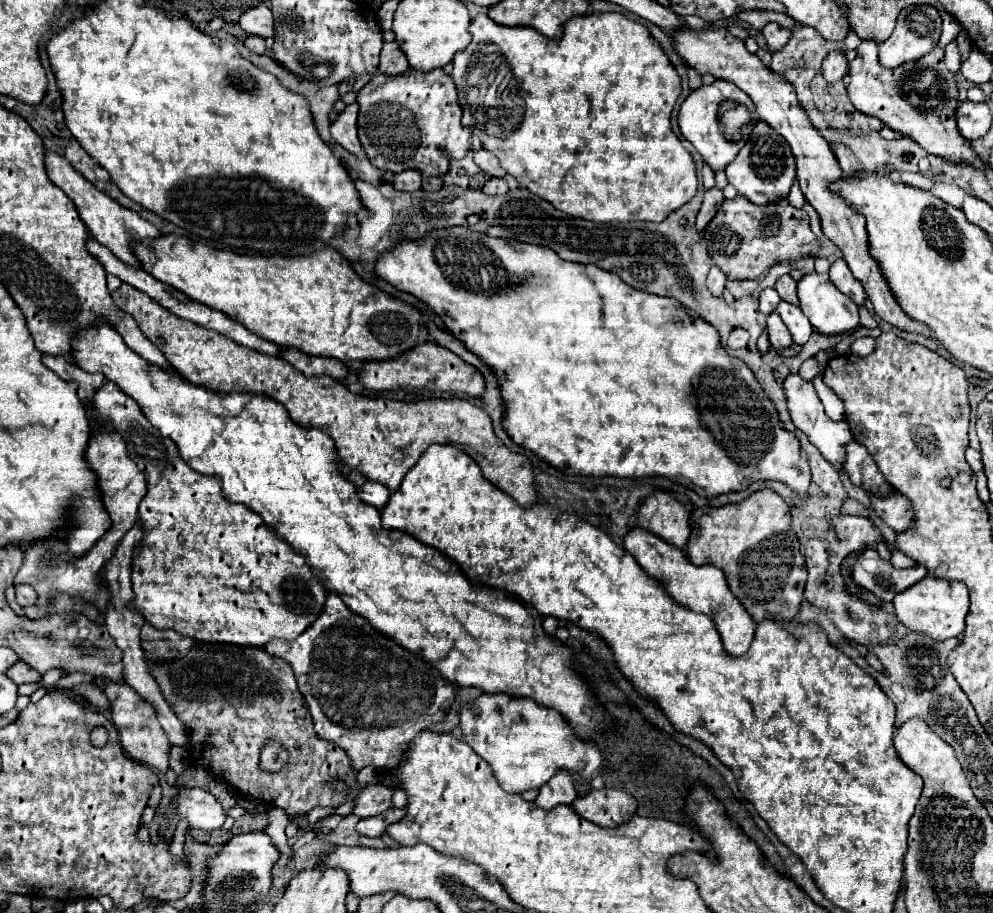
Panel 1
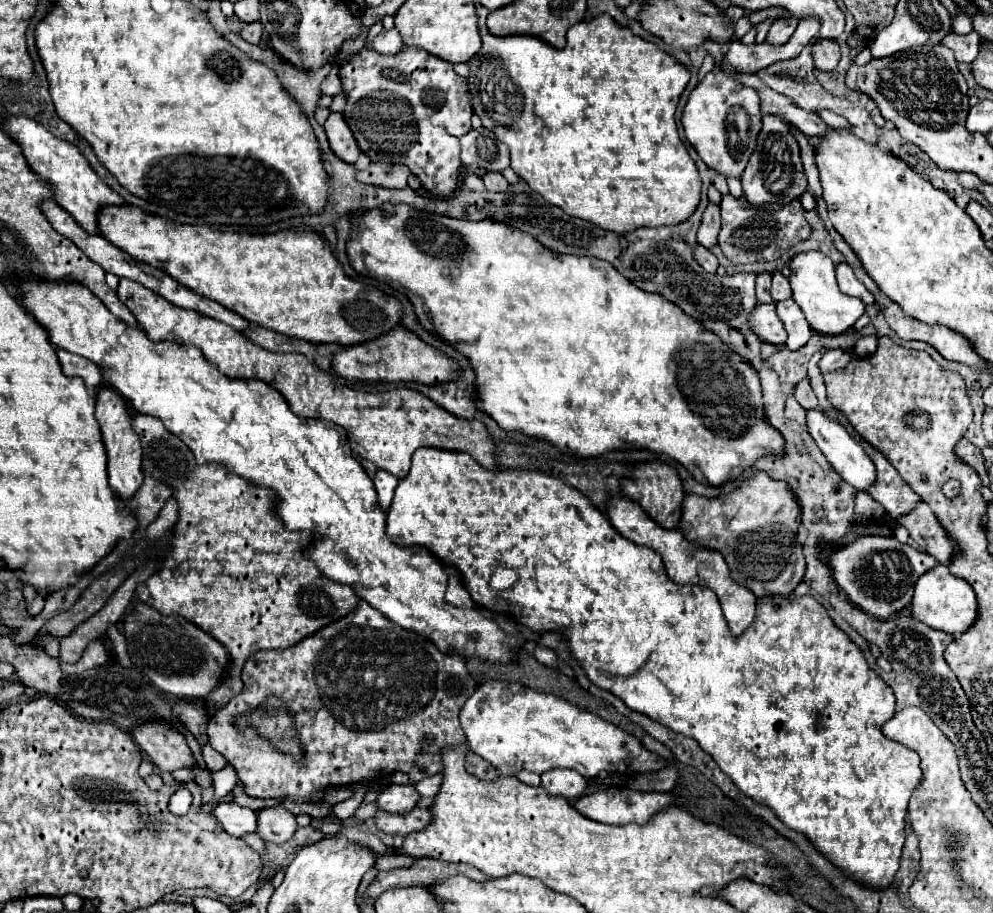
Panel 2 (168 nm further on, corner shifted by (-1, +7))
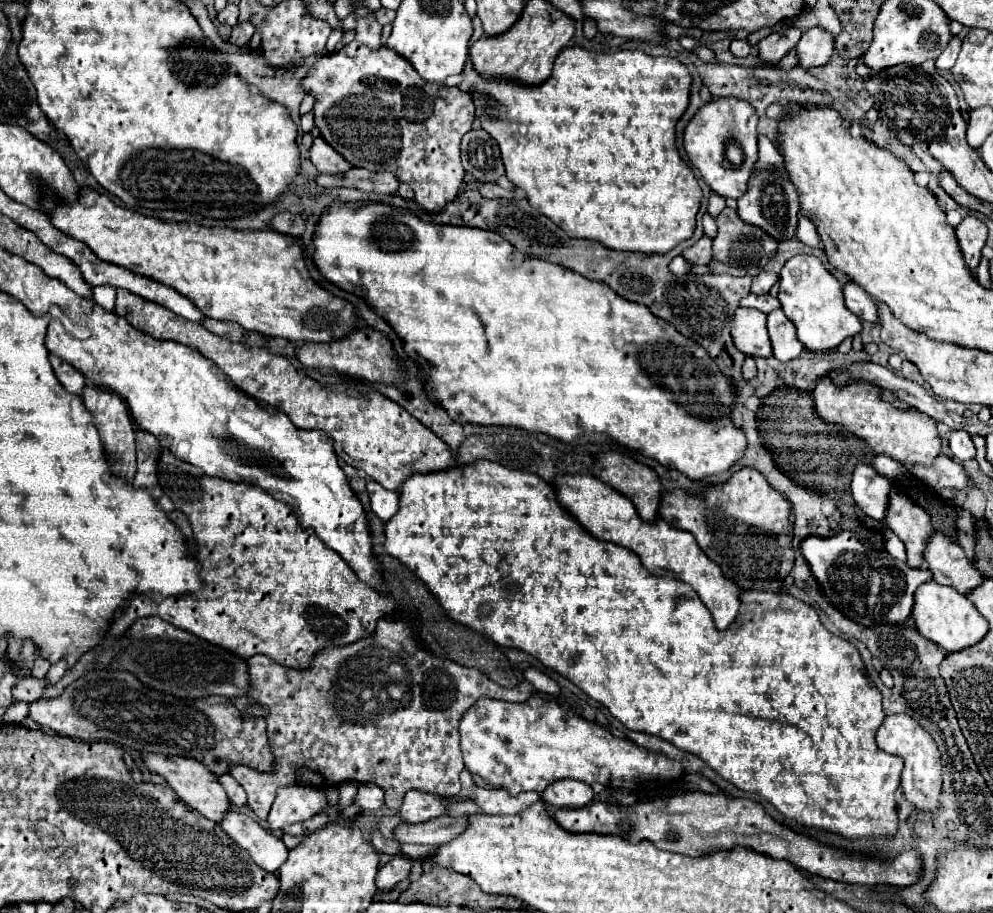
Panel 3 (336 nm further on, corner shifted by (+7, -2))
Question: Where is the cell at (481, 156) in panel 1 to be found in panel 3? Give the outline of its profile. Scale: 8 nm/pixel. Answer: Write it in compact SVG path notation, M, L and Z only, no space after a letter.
M471 130L461 142L461 160L465 172L479 182L497 182L505 174L497 142L485 130Z

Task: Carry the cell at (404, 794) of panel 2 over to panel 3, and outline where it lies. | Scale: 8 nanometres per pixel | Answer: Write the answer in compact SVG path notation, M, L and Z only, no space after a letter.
M413 790L413 792L405 794L405 800L399 808L399 814L405 822L411 822L411 824L413 822L427 822L431 818L445 816L447 806L449 806L449 802L441 796Z

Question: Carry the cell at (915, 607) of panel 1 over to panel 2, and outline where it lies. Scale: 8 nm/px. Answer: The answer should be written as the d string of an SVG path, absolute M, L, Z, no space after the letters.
M937 565L919 577L911 599L911 613L917 621L933 629L939 629L951 635L961 635L973 625L973 619L977 617L977 599L971 585L965 579L951 575L945 565Z

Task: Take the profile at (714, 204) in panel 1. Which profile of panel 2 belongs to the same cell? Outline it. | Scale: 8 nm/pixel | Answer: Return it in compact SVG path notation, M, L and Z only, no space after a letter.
M709 203L705 213L703 213L703 219L701 219L701 225L699 225L699 233L697 233L697 241L711 249L715 243L717 243L717 233L721 229L721 215L719 215L719 205L717 203Z

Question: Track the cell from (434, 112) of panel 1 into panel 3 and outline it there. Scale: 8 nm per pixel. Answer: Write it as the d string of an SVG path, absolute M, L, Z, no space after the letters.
M357 40L345 44L339 52L335 54L327 54L327 56L321 56L309 70L307 74L303 76L301 80L301 86L305 90L305 94L311 94L315 98L315 106L313 106L313 116L315 116L315 126L319 128L321 132L321 138L331 146L335 148L349 164L353 164L355 168L367 168L371 172L393 172L397 176L399 182L407 182L413 190L415 190L415 202L419 202L425 210L429 212L439 212L441 208L445 208L445 204L449 204L457 194L459 194L459 188L461 188L461 182L463 182L463 166L461 166L461 158L459 158L459 146L461 146L461 138L471 130L473 126L473 120L475 120L475 104L471 100L471 96L459 88L441 88L437 84L425 84L421 80L421 76L415 72L415 68L403 58L399 56L397 52L393 52L391 48L387 46L381 46L377 50L371 50L369 46L365 44L357 44Z

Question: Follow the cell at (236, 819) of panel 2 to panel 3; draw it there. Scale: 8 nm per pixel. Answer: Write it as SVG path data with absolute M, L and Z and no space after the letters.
M229 812L221 822L221 828L235 840L239 848L245 848L253 862L267 872L277 872L287 860L287 846L273 830L261 826L247 814Z

